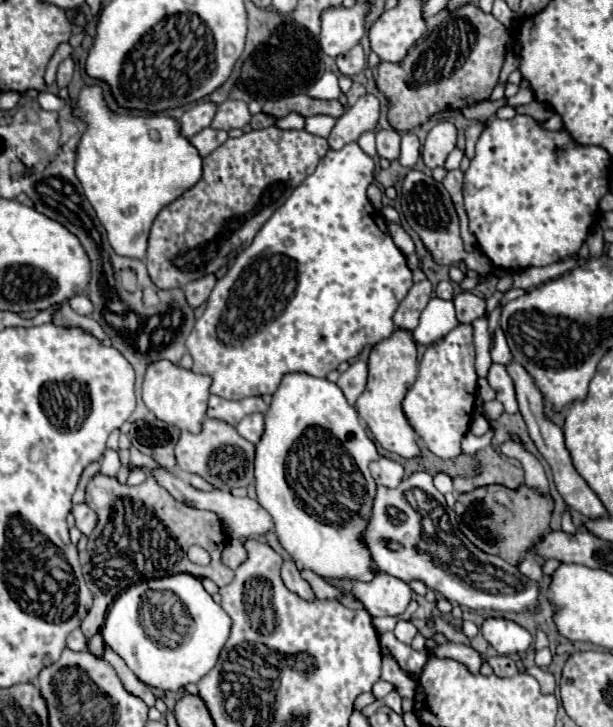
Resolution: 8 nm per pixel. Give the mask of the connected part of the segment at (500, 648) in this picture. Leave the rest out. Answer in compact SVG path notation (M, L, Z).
M488 617L482 623L482 635L500 655L526 651L534 641L524 627L504 617Z

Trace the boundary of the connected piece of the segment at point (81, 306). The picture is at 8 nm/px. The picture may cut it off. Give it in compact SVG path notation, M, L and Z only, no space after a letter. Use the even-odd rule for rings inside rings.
M74 295L72 299L68 299L68 303L78 315L88 315L92 311L92 303L86 295Z

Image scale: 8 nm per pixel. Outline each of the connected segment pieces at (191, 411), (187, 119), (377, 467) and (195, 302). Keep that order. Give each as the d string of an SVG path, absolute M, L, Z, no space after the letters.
M160 359L156 363L148 363L144 385L142 385L142 399L146 407L164 423L170 423L182 431L198 433L202 419L206 417L208 405L208 387L212 379L206 375L196 375L190 369L184 369L176 363L168 363L168 359Z
M198 103L196 107L192 107L190 111L186 111L180 119L180 133L186 139L192 139L192 135L196 135L198 131L202 131L204 127L210 125L212 117L214 117L216 105L214 103Z
M380 457L380 461L374 461L370 465L370 471L372 471L372 477L376 479L378 485L384 485L384 487L398 487L402 477L404 477L404 469L400 463L392 461L392 459L386 459L386 457Z
M206 275L202 279L196 279L196 281L188 283L184 287L184 295L188 299L188 305L192 309L198 309L202 303L206 303L206 299L212 293L212 287L214 285L216 285L216 277L214 275Z

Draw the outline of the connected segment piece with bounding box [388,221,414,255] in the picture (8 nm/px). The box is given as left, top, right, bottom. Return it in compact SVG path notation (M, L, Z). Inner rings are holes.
M388 221L388 231L390 231L390 235L392 235L392 239L394 239L396 247L398 247L404 255L414 253L414 243L412 243L410 235L402 229L402 225L400 225L400 223L396 223L396 221Z

